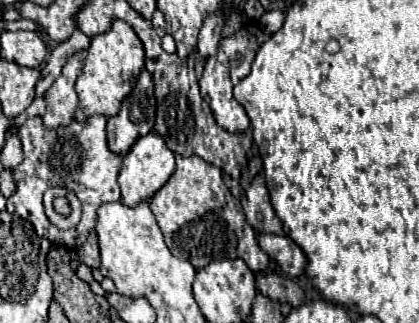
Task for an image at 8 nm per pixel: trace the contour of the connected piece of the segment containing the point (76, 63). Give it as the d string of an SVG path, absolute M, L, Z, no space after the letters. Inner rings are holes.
M74 53L62 69L62 75L54 81L54 85L46 91L46 115L42 117L46 129L66 127L74 119L74 111L78 109L78 95L74 91L74 83L84 67L82 53Z

